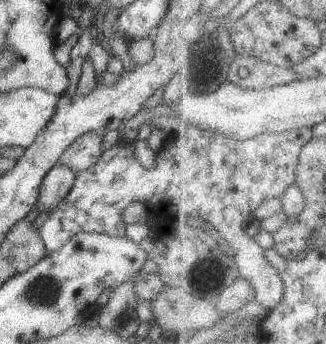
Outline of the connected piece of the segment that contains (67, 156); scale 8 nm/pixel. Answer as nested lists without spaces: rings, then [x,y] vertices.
[[[84,133],[67,146],[57,164],[71,168],[76,174],[89,169],[96,161],[99,161],[99,156],[104,151],[102,139],[103,136],[98,133]]]

